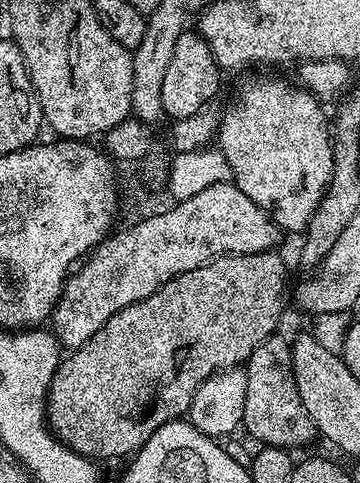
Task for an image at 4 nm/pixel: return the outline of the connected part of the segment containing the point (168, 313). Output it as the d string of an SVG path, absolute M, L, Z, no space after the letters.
M279 252L251 253L250 255L234 255L228 257L216 257L210 263L198 267L194 271L186 271L177 277L171 277L154 295L146 295L138 303L130 303L130 307L122 307L118 315L114 315L99 329L86 344L71 350L61 360L56 368L54 379L48 388L48 427L56 434L56 437L67 445L69 449L80 453L83 457L101 459L100 457L124 457L131 458L143 445L168 421L183 418L188 412L190 403L198 391L198 387L211 373L221 373L223 369L235 369L243 366L248 356L258 347L258 343L265 341L267 337L277 332L276 324L284 313L284 261L279 257Z

